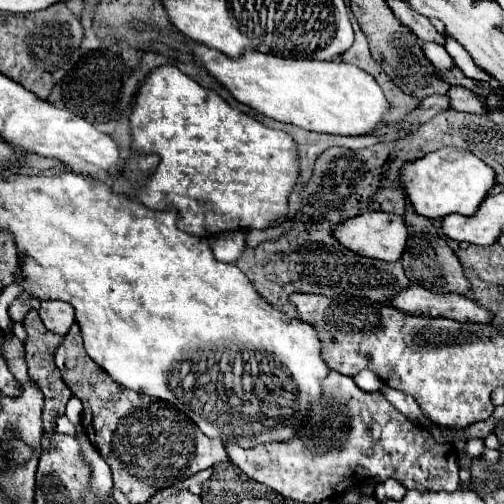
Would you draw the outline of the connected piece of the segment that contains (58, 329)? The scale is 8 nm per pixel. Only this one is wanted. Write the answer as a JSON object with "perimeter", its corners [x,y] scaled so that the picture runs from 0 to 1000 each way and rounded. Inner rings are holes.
{"perimeter":[[[79,595],[75,623],[87,647],[111,663],[131,663],[147,639],[143,607],[119,595]]]}

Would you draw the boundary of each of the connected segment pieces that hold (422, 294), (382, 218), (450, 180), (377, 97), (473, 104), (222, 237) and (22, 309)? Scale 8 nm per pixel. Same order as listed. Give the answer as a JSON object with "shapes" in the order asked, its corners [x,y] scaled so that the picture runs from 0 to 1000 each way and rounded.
{"shapes":[[[[837,567],[806,571],[802,579],[786,583],[778,595],[778,607],[786,607],[798,619],[810,623],[841,623],[841,627],[881,627],[909,639],[944,639],[944,643],[968,643],[976,639],[980,623],[952,607],[948,599],[913,587],[913,583],[865,583],[857,575],[845,575]]],[[[726,421],[726,425],[702,429],[698,437],[667,448],[663,468],[690,496],[702,496],[702,500],[730,508],[730,512],[782,520],[782,516],[794,516],[802,504],[802,484],[810,472],[810,448],[806,448],[802,429],[778,425],[778,421]]],[[[873,294],[825,321],[810,321],[798,337],[802,381],[821,405],[821,417],[845,433],[881,433],[897,421],[917,429],[944,425],[952,401],[984,365],[984,341],[952,313],[913,294]]],[[[369,79],[369,99],[377,99],[413,147],[448,171],[472,202],[492,206],[540,238],[583,246],[615,262],[667,270],[742,266],[758,250],[762,226],[774,218],[774,202],[746,155],[702,127],[675,119],[635,123],[552,115],[504,99],[492,99],[476,119],[460,119],[448,107],[381,79]]],[[[897,171],[889,179],[889,194],[893,194],[893,214],[909,222],[960,222],[960,206],[944,194],[944,187],[937,187],[917,171]]],[[[444,460],[444,464],[433,464],[425,472],[417,472],[417,492],[425,500],[425,508],[433,516],[444,516],[444,520],[468,520],[484,492],[488,492],[488,480],[484,480],[484,460]]],[[[32,591],[32,595],[20,603],[16,623],[20,623],[24,639],[44,639],[56,615],[60,615],[60,607],[56,607],[56,603],[44,603],[44,599],[40,599],[40,591]]]]}

